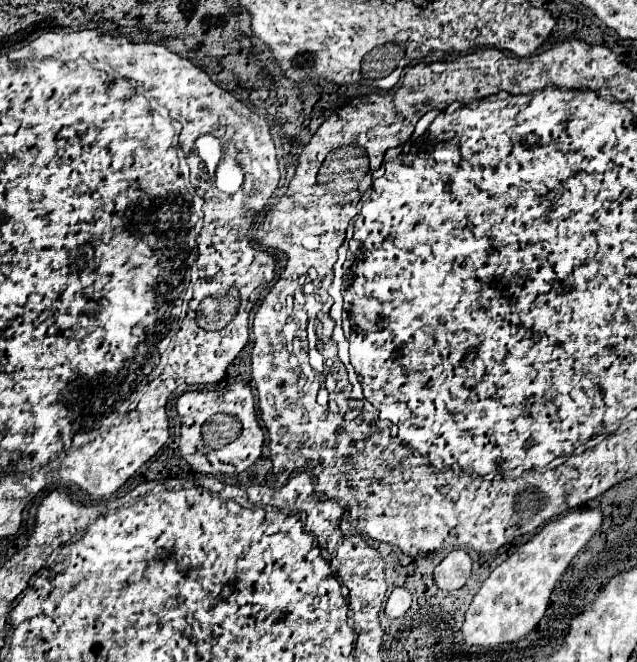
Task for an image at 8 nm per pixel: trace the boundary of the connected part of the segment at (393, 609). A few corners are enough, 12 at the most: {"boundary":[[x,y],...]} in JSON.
{"boundary":[[394,588],[386,600],[386,616],[400,618],[410,608],[406,588]]}

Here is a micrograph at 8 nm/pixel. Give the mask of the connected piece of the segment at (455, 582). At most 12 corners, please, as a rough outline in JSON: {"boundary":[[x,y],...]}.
{"boundary":[[452,550],[434,570],[442,590],[466,584],[472,558],[464,550]]}

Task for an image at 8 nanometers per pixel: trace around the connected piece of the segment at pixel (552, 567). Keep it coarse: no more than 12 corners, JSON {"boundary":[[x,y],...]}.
{"boundary":[[600,510],[548,522],[492,570],[466,642],[524,638],[596,534]]}

